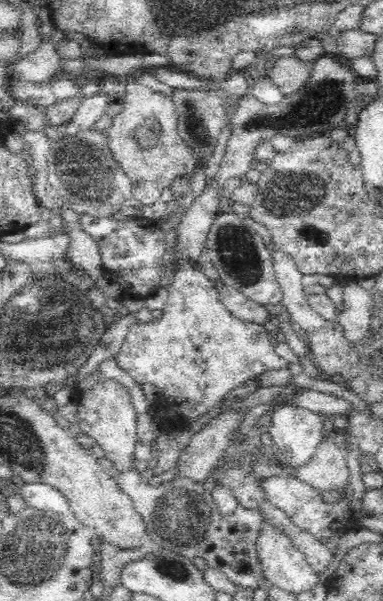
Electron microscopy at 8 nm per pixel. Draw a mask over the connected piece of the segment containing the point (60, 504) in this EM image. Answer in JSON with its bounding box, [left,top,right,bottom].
[18,482,71,515]

